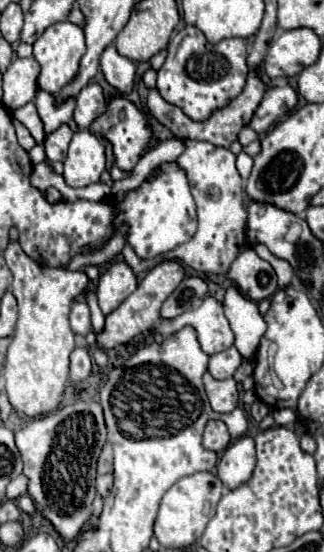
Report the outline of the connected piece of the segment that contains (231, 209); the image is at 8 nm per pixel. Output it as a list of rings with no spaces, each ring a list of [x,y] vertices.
[[[185,139],[185,151],[179,155],[177,163],[187,171],[191,193],[197,203],[197,215],[199,215],[199,227],[197,233],[183,245],[175,247],[173,251],[159,255],[155,259],[139,259],[129,245],[123,247],[121,255],[123,261],[139,275],[149,269],[153,269],[157,263],[175,259],[197,273],[225,273],[239,251],[245,247],[245,225],[247,225],[247,209],[245,209],[245,191],[243,191],[243,179],[235,167],[235,155],[225,149],[217,147],[207,141],[191,141]]]

